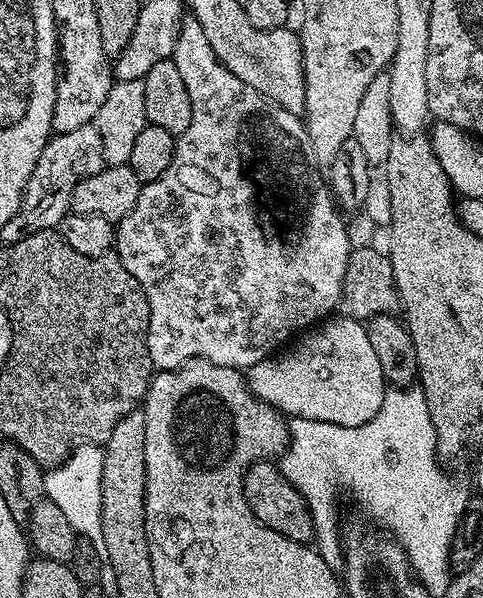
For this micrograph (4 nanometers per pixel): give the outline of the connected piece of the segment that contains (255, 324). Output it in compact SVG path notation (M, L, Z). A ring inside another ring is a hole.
M193 16L183 17L172 61L176 64L180 77L184 79L184 88L188 88L188 100L192 100L192 120L183 134L177 135L172 164L168 164L164 176L145 183L136 200L136 208L132 208L132 212L117 223L116 253L124 268L128 268L132 276L136 276L136 280L142 285L142 291L146 293L150 309L146 337L148 352L151 363L159 371L174 370L197 359L216 365L249 368L260 360L271 357L279 347L289 343L299 332L321 323L337 311L344 272L348 268L352 249L350 234L342 223L343 215L330 192L327 179L322 178L314 167L309 132L299 115L290 114L284 108L274 105L260 92L248 88L244 80L232 76L232 72L228 72L228 68L224 68L224 64L219 62L216 52L212 52L212 44L208 44L204 28L200 28Z

